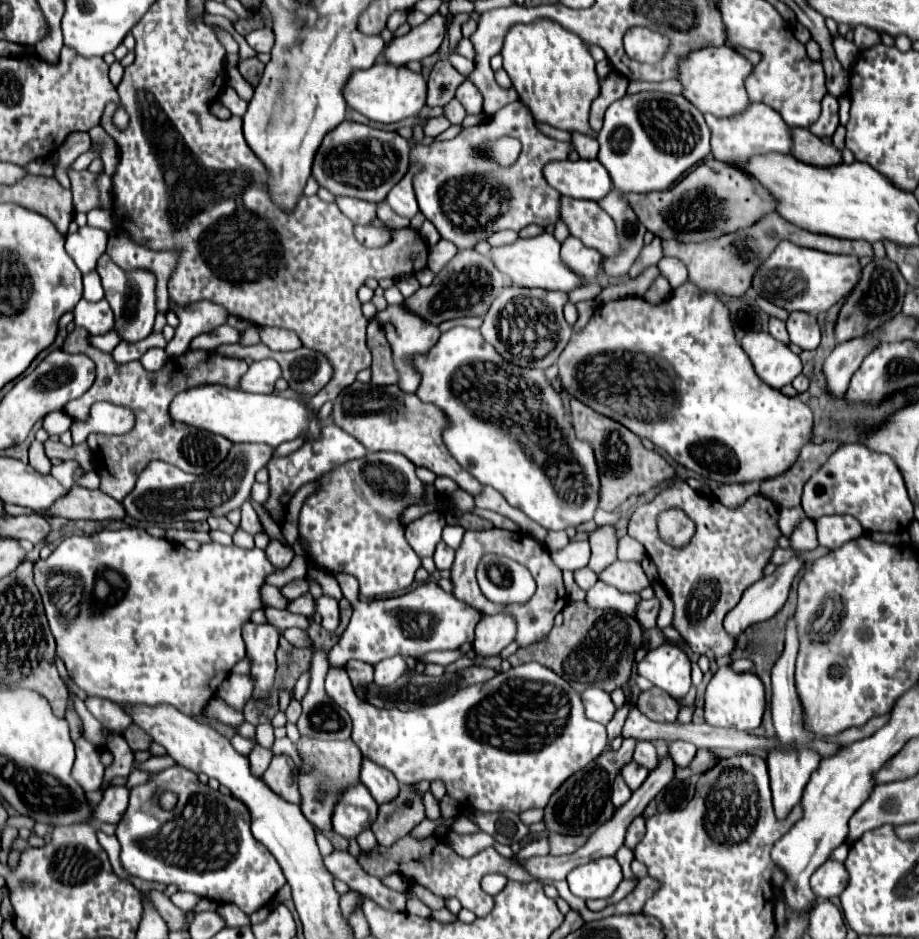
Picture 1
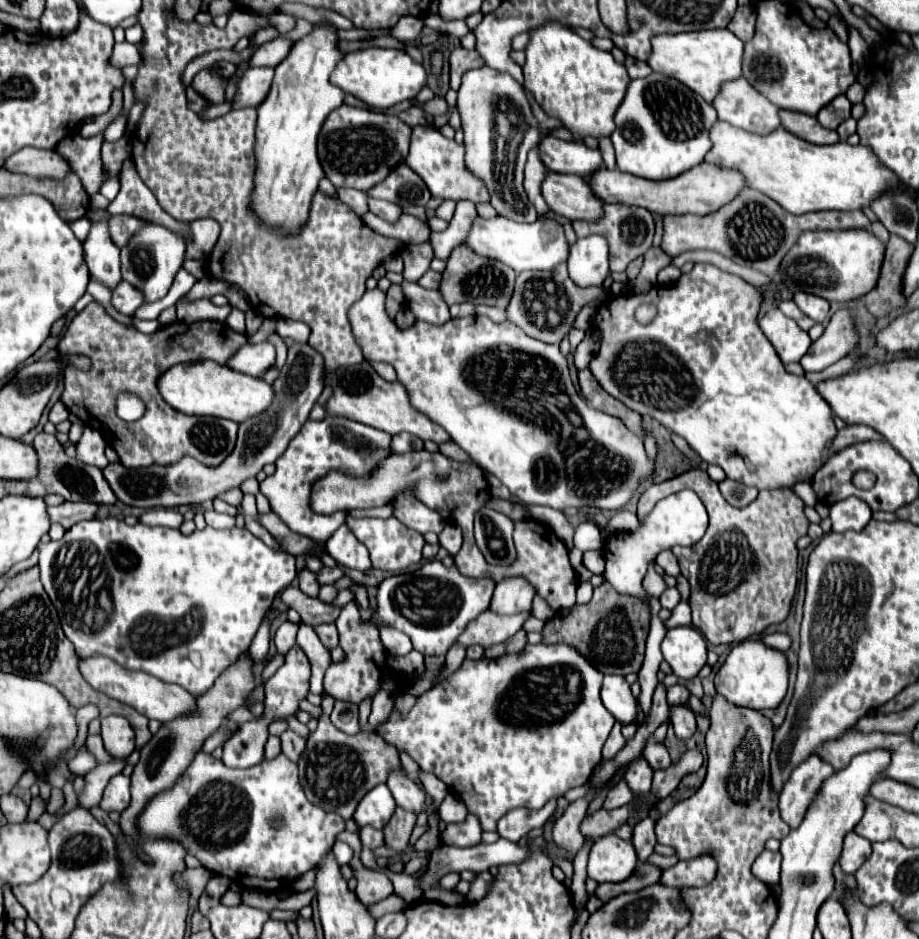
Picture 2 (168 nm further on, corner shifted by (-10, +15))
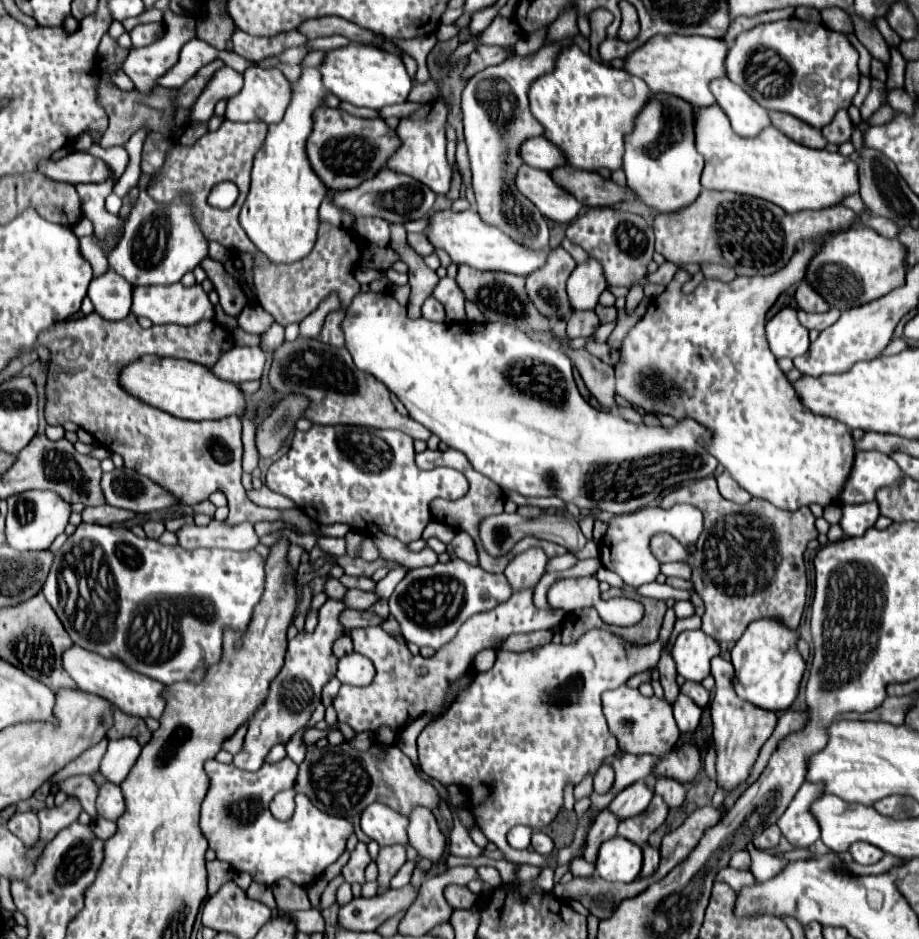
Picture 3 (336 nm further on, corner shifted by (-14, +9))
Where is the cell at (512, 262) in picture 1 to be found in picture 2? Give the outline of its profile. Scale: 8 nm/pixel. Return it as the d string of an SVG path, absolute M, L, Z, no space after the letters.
M478 217L466 239L466 245L484 257L506 263L516 273L522 273L526 269L530 271L554 269L556 265L568 261L568 247L570 247L562 225L554 219L538 219L534 223L516 223L504 217L496 217L496 219Z

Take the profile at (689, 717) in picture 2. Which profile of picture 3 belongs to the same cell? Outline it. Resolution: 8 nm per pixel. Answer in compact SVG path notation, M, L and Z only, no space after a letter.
M678 695L672 709L674 709L674 719L676 719L680 731L694 731L698 727L702 709L696 707L696 703L692 703L692 699L688 699L686 695Z

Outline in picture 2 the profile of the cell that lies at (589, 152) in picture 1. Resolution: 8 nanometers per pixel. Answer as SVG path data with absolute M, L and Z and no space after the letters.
M598 137L598 145L600 145L600 151L604 155L604 165L608 169L616 169L616 161L614 161L614 147L610 143L608 137Z

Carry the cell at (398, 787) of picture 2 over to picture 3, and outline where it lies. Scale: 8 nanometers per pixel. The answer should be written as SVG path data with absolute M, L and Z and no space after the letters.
M416 807L416 811L412 811L408 837L420 859L430 859L432 863L442 861L446 851L446 837L440 831L430 809Z

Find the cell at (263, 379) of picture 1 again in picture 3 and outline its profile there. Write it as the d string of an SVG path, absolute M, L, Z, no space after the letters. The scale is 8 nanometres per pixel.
M232 347L220 355L220 359L210 367L218 379L244 383L252 379L260 379L264 371L266 355L260 347Z

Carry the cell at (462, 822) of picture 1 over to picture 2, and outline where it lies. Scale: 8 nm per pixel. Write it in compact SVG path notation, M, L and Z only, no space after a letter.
M468 813L462 823L448 823L448 827L440 833L440 841L444 845L456 845L456 847L472 847L480 843L482 827L474 813Z

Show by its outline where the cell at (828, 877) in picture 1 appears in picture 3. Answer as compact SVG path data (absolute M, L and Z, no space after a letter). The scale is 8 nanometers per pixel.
M854 843L854 845L850 847L850 853L852 853L854 861L860 863L860 865L878 863L878 861L884 857L884 851L880 851L880 849L874 847L874 845L868 845L868 843Z

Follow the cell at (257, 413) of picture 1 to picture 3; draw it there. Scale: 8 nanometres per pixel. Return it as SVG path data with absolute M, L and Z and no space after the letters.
M144 355L132 361L128 367L122 369L120 385L128 389L128 395L148 405L154 405L156 409L172 413L174 417L180 419L214 421L228 415L242 415L244 411L244 395L238 389L238 385L218 379L204 365L192 361L180 361L174 357Z

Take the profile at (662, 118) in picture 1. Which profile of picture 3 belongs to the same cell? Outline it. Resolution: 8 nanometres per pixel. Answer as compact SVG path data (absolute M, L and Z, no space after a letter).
M652 95L634 131L626 137L622 169L636 201L652 211L672 213L694 203L702 191L700 173L704 169L704 157L694 147L694 107L674 95Z

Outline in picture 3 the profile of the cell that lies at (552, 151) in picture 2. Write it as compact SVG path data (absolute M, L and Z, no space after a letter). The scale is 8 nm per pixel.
M544 137L528 139L528 143L524 143L524 147L520 147L520 157L524 159L526 165L540 167L544 171L566 165L566 159L564 159L562 151Z

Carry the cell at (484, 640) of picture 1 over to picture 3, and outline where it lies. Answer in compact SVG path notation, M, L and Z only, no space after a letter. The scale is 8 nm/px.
M530 547L528 551L516 555L508 563L504 575L508 577L514 591L518 591L522 587L534 587L540 581L540 577L544 575L546 561L548 561L548 557L544 555L544 551L540 547Z

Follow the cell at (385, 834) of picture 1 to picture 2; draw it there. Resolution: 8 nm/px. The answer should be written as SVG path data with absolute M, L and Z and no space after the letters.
M396 807L392 819L386 823L384 827L384 837L386 837L386 845L394 851L394 853L412 853L410 847L410 833L416 825L416 813L406 811Z

